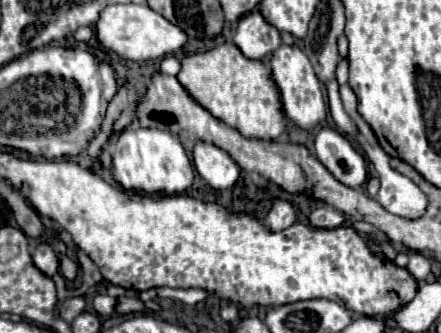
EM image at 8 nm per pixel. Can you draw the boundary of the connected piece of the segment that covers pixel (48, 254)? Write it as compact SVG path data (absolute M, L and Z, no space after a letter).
M39 245L33 253L33 261L35 261L35 267L45 273L47 277L53 277L57 271L59 271L59 261L57 261L57 253L47 245Z

